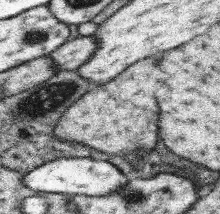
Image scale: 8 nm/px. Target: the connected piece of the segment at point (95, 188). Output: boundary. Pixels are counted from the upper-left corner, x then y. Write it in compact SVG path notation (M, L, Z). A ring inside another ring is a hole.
M62 157L48 161L43 165L24 173L22 184L26 188L47 193L66 194L67 196L103 196L116 192L126 184L128 176L124 175L117 167L104 160L94 160L90 157Z

